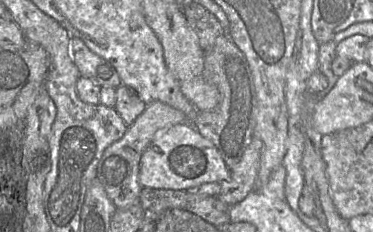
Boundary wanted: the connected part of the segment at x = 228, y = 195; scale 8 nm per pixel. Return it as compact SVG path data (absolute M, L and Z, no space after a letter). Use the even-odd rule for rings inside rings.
M252 137L240 161L231 169L230 178L220 182L217 198L232 206L253 190L260 166L262 141Z

